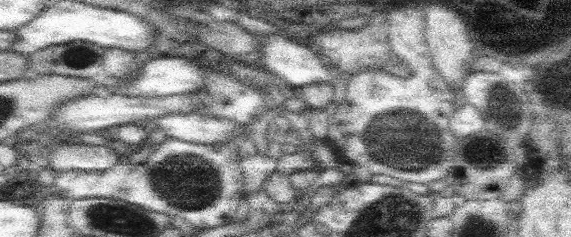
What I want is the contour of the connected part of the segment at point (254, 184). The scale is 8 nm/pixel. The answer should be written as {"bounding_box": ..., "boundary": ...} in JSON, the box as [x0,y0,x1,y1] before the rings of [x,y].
{"bounding_box":[241,154,278,195],"boundary":[[[255,154],[241,157],[242,180],[245,188],[245,195],[251,192],[259,192],[265,187],[265,180],[277,170],[278,159],[269,154]]]}

